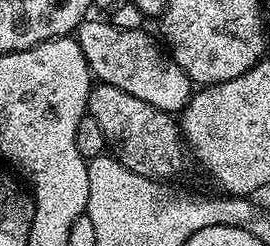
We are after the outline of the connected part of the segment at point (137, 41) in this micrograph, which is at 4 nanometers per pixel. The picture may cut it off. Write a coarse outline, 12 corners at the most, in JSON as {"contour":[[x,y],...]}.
{"contour":[[87,19],[92,74],[178,114],[193,83],[142,28]]}

